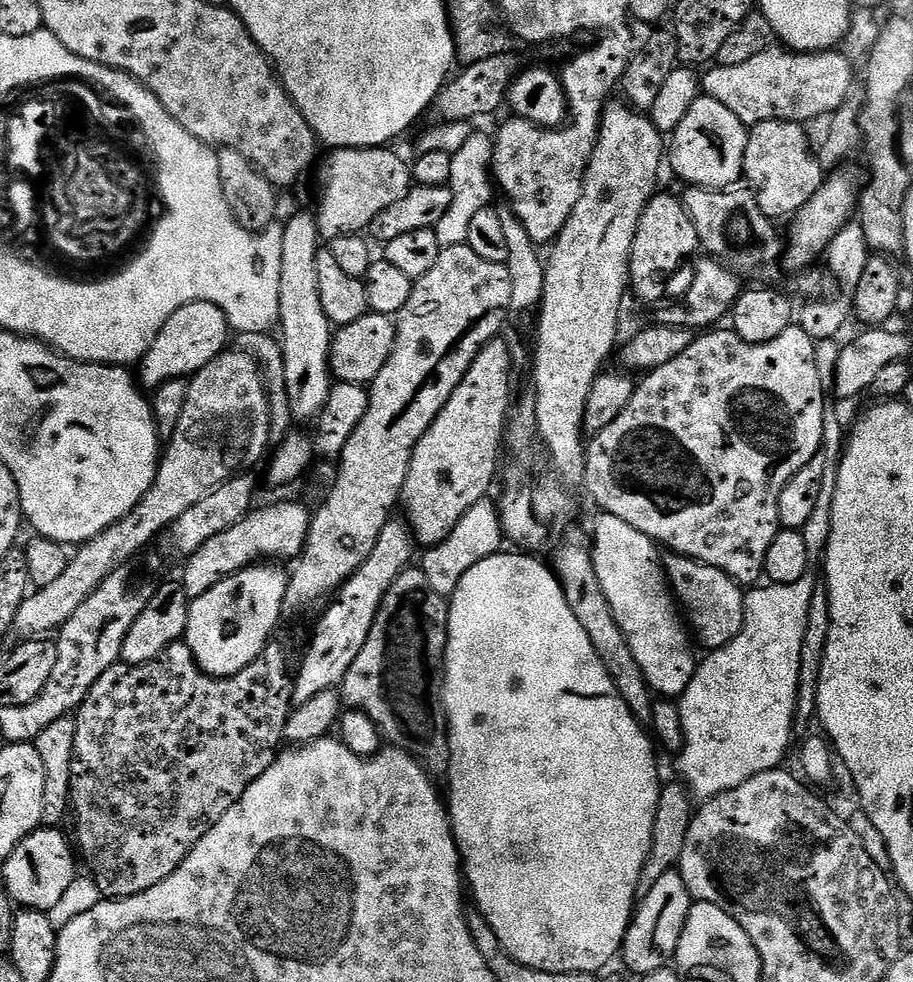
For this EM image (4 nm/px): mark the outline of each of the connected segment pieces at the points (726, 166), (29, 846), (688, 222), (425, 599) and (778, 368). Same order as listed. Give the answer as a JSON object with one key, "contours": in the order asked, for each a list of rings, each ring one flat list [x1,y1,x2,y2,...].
{"contours":[[[701,94,690,106,682,126,670,136,670,164,685,180,685,185,697,188,730,188,741,183,749,125,743,124,722,102]],[[59,827,37,828,16,847,8,860,3,861,2,882,8,895,21,909,36,908,40,912,48,913,61,900,62,894,70,887,70,882,76,880,78,856,74,851,73,841,69,837,68,841,60,831]],[[657,194,649,200,642,210,638,230,634,234,634,246,630,250,630,288,640,300,656,304,664,296,668,279,691,258,700,248,698,230,684,209,684,201,679,195,663,196]],[[408,567,386,590,374,624,370,626,370,638,366,638,366,646,362,646,358,658,354,658,354,666,346,670,342,685,342,700,349,709,365,712,389,745,409,752,432,774,447,773,450,762,448,717,444,714,442,695,444,651,448,649,448,605,449,601,434,594,430,582,426,582,423,567]],[[799,326,788,328,778,338,761,344,751,344,738,338,735,332,725,330,708,330,697,335,692,344,674,362,666,362,666,366,656,368,647,373,637,383,636,392,630,398,626,410,606,426,597,436,591,437,584,458,583,487,588,487,590,495,596,499,597,509,614,514,614,518,622,518,622,522,630,522,634,530,642,530,657,545,663,546,669,553,678,556,689,556,706,566,714,566,730,578,734,578,741,586,756,586,764,576,766,550,770,550,770,542,774,542,776,533,781,531,778,514,778,500,783,487,790,478,806,466,823,442,823,406,826,392,819,382,815,366,815,346,817,341,806,334]]]}

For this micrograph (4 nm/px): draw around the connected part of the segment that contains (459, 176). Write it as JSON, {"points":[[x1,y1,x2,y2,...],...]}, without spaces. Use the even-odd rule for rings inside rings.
{"points":[[474,130,462,148,452,155,450,178,448,179,448,187,452,194,451,204,433,228,440,248,467,243,471,219,480,210,491,205,492,188,494,192,494,182,491,175,494,144,495,139,490,132]]}

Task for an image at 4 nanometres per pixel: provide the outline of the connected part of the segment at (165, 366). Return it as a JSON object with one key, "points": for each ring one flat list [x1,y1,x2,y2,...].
{"points":[[190,302,170,314,162,330,146,350,143,360,139,361,139,383,145,389,155,390,168,380,191,378,201,372,214,357,225,351,229,344,230,329,226,314,222,314,222,310,210,302]]}

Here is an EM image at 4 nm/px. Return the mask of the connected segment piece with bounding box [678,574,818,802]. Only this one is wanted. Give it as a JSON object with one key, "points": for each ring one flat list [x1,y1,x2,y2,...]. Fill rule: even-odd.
{"points":[[809,574,798,578,798,582,789,584,765,583,763,586,756,586,745,595,744,598,744,621,742,630,730,643,721,648,711,649,708,657,701,659,696,666,696,673,690,678,690,686,686,686,684,695,679,697,678,703,682,714,682,730,684,731,684,751,679,753,680,776,679,779,686,785,689,793,697,801,712,800,718,794,726,790,734,790,742,786,742,782,750,782,763,772,774,772,781,767,784,755,788,752,788,743,794,737,794,721,796,719,796,695,798,694,798,662,802,662,802,634,806,634,806,618,810,614,810,598,818,587,818,580,815,575]]}

